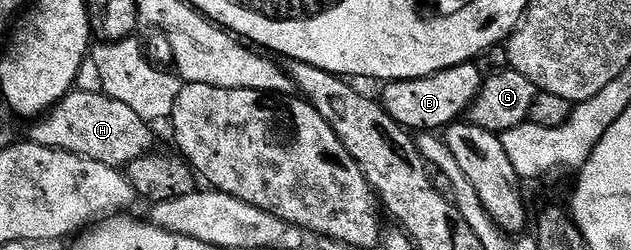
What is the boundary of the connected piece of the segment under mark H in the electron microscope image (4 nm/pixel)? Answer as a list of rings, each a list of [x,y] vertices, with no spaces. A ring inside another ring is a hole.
[[[72,90],[30,126],[30,143],[84,156],[93,162],[105,162],[105,166],[120,170],[156,147],[155,136],[151,133],[152,125],[143,121],[132,108],[117,102],[116,98],[107,96],[103,91]]]

